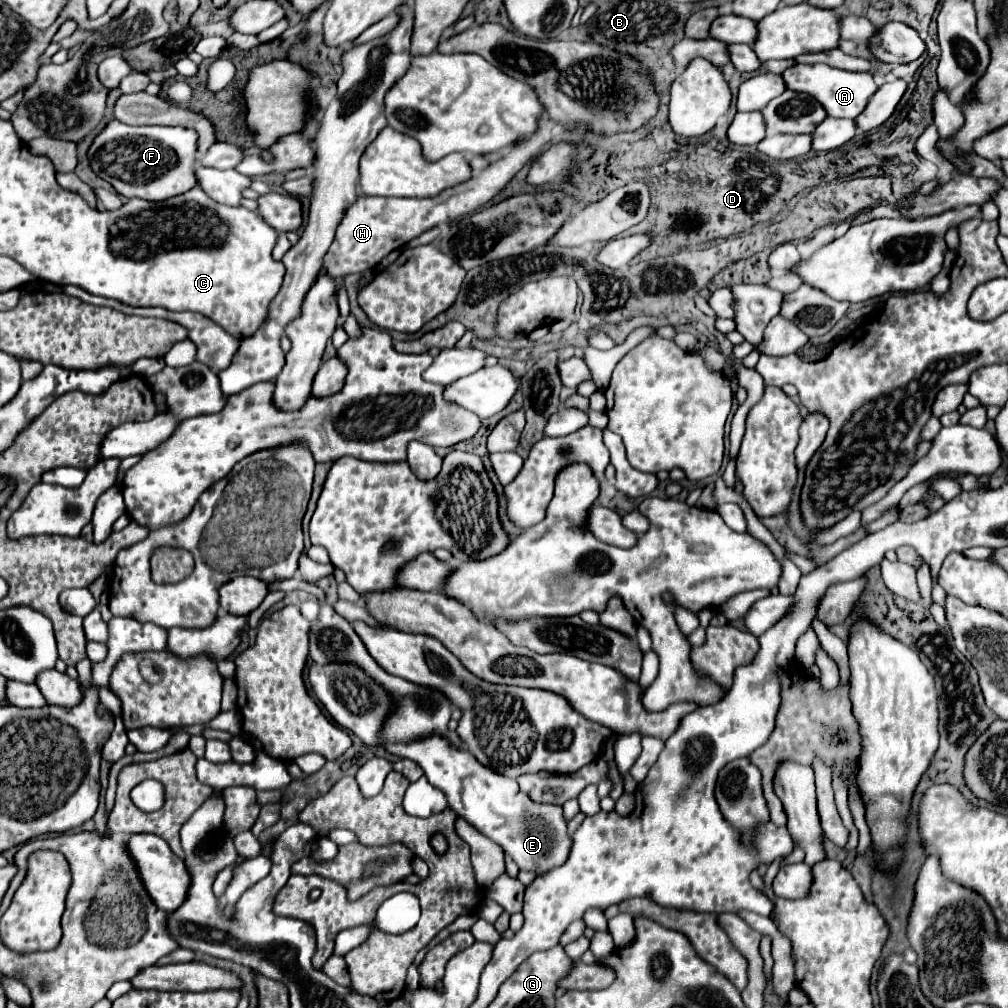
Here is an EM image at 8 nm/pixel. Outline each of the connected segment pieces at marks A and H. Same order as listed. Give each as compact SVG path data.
M797 63L782 73L786 89L808 93L818 99L818 103L826 109L830 117L842 117L842 119L856 119L862 109L866 107L868 99L876 91L876 83L872 79L872 73L852 73L834 69L826 64L800 64Z
M548 117L538 119L538 129L530 135L520 137L510 151L506 151L504 157L498 161L490 163L484 171L478 175L472 175L472 179L442 191L436 197L430 199L396 199L396 197L358 197L358 201L346 211L344 219L340 221L336 229L334 243L330 245L326 257L324 257L324 267L334 279L340 279L350 273L362 273L362 271L372 271L390 251L404 247L410 239L418 237L420 233L428 231L430 227L444 225L450 221L456 221L464 215L474 213L476 209L484 207L488 201L492 201L508 183L510 179L526 165L530 163L544 145L552 141L552 129L558 123L552 123Z

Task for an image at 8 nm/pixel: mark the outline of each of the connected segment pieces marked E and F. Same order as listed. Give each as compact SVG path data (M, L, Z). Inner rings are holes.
M436 735L420 743L390 745L388 751L416 761L424 769L426 779L444 791L448 805L456 811L456 815L500 845L522 871L532 871L536 877L540 877L566 863L572 849L572 839L568 835L568 823L562 815L562 807L532 803L532 799L520 791L516 779L504 779L504 775L488 771L488 767L484 767L470 751L454 749Z
M112 119L92 141L88 149L92 169L108 181L122 197L140 197L148 201L180 195L196 185L192 165L196 159L196 131L184 127L132 127Z

